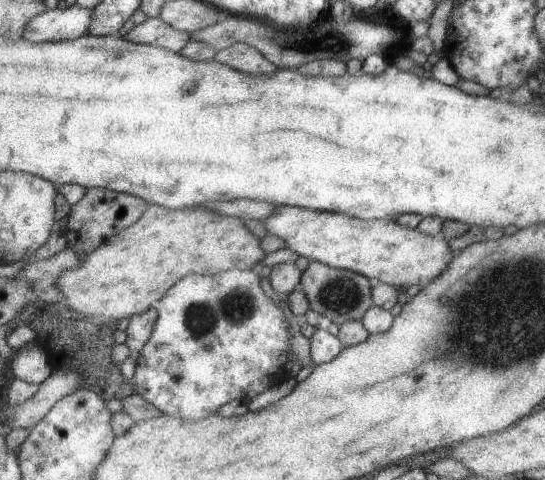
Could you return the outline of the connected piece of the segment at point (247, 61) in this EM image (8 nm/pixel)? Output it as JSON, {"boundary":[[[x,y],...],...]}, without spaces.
{"boundary":[[[237,43],[227,49],[219,50],[215,61],[251,75],[265,76],[279,73],[279,67],[275,63],[247,43]]]}

